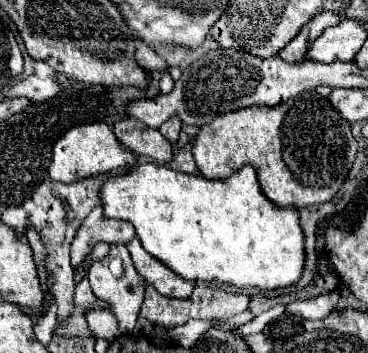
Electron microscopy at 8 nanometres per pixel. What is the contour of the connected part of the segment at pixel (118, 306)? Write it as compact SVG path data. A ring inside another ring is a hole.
M112 244L110 246L110 254L98 262L92 262L90 266L90 274L88 274L88 280L90 280L90 288L94 292L94 296L98 300L104 300L110 310L114 312L116 320L118 320L118 328L122 334L130 334L134 330L134 324L138 320L138 312L140 312L140 306L144 302L144 288L146 288L146 280L144 276L138 274L138 270L134 268L134 262L128 254L128 248L126 244ZM120 260L122 262L122 268L120 270L112 270L112 262Z

